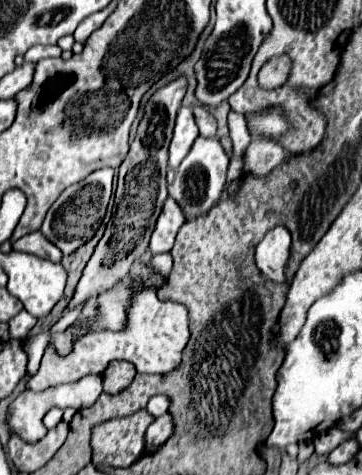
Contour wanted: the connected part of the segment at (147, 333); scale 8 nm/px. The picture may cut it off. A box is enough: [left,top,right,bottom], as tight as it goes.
[27,290,189,392]

